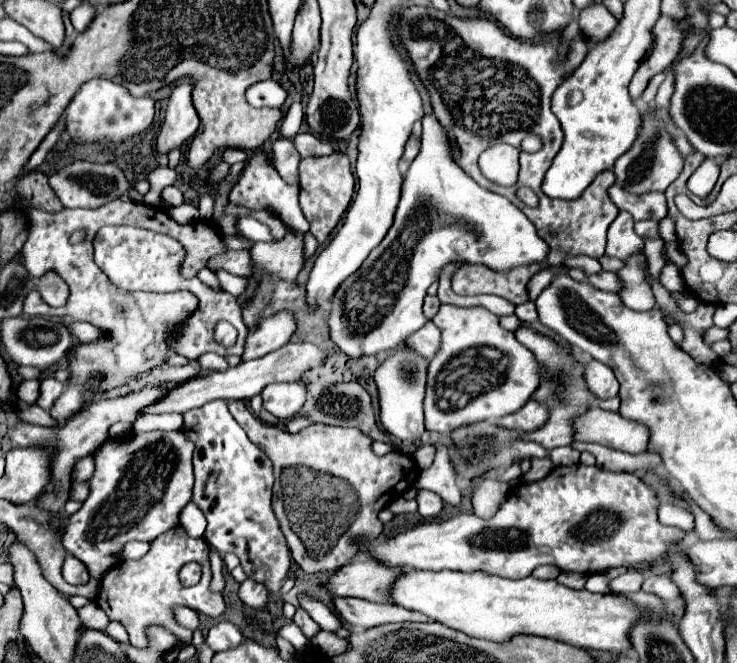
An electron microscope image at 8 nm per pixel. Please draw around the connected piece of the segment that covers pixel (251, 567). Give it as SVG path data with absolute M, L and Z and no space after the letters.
M212 400L200 408L192 408L182 414L184 416L184 436L194 444L194 496L192 502L204 512L208 526L204 532L206 542L220 554L236 554L240 558L242 570L246 572L248 578L268 584L272 588L272 602L280 604L280 586L284 582L284 576L292 564L290 552L284 540L284 534L280 530L280 524L272 512L270 500L272 500L272 484L274 484L274 474L272 474L272 464L260 448L256 448L246 432L240 428L240 424L234 420L234 416L228 412L228 406L224 400Z

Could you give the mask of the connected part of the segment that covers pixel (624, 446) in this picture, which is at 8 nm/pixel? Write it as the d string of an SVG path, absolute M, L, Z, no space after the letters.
M590 408L572 420L572 430L578 442L598 442L632 454L644 452L648 446L648 430L642 424L632 424L632 420L600 408Z

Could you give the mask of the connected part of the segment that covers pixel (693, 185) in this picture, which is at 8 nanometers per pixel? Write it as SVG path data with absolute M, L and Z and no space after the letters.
M704 158L704 162L688 178L688 190L700 198L708 196L718 180L718 174L720 174L720 166L714 162L714 158Z

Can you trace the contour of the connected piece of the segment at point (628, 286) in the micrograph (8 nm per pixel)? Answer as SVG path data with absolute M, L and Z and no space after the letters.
M636 254L626 260L626 266L622 270L618 270L620 280L624 280L624 292L620 292L620 298L632 310L650 310L656 304L652 288L644 276L644 264L646 256Z

